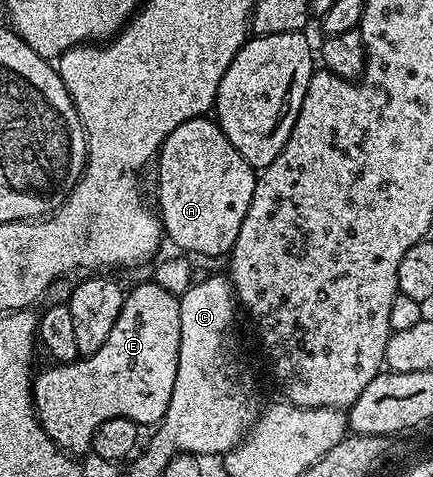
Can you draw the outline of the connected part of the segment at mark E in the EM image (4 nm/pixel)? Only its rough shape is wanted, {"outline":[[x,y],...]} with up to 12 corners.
{"outline":[[129,289],[98,352],[35,375],[61,450],[106,420],[159,423],[178,376],[177,295]]}

